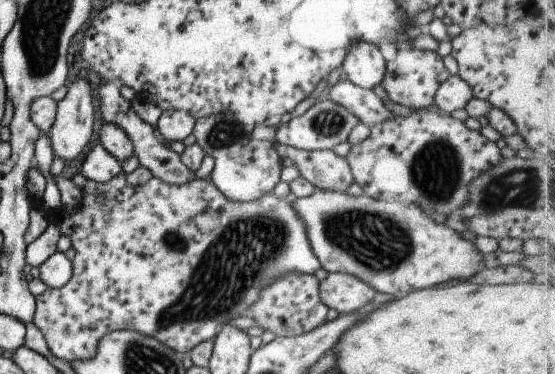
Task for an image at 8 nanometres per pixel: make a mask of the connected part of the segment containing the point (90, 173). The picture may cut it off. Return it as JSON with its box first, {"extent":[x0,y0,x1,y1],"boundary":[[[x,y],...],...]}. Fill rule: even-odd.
{"extent":[80,143,122,183],"boundary":[[[100,143],[91,147],[85,156],[80,173],[87,179],[104,183],[118,175],[122,170],[122,164]]]}

